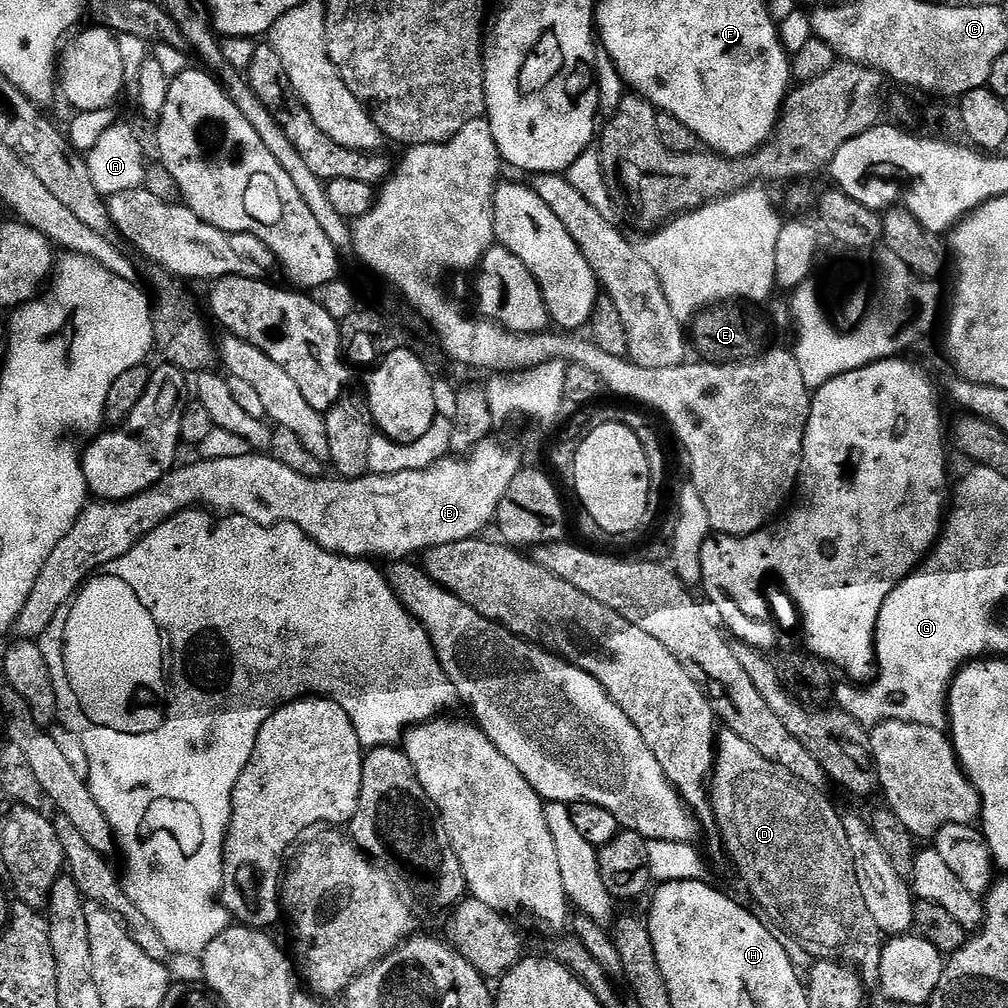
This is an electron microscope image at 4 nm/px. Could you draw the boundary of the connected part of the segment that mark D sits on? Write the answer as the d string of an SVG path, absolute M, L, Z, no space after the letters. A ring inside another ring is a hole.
M719 729L716 763L710 777L712 816L737 874L756 899L755 907L781 937L802 946L813 961L834 960L855 966L865 985L876 986L880 983L880 959L886 940L862 898L841 813L836 813L835 806L820 795L817 789L794 778L790 770L782 770L782 766L770 762L770 758L762 758L762 754L758 754L750 742L742 742L734 730Z

